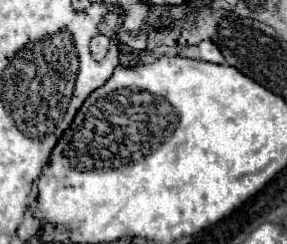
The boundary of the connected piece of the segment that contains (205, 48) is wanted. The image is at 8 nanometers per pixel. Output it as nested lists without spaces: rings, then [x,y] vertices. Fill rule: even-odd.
[[[202,41],[200,43],[200,59],[202,61],[208,61],[208,63],[224,63],[224,59],[222,59],[222,53],[218,51],[218,47],[214,45],[214,43],[210,43],[210,41]]]

